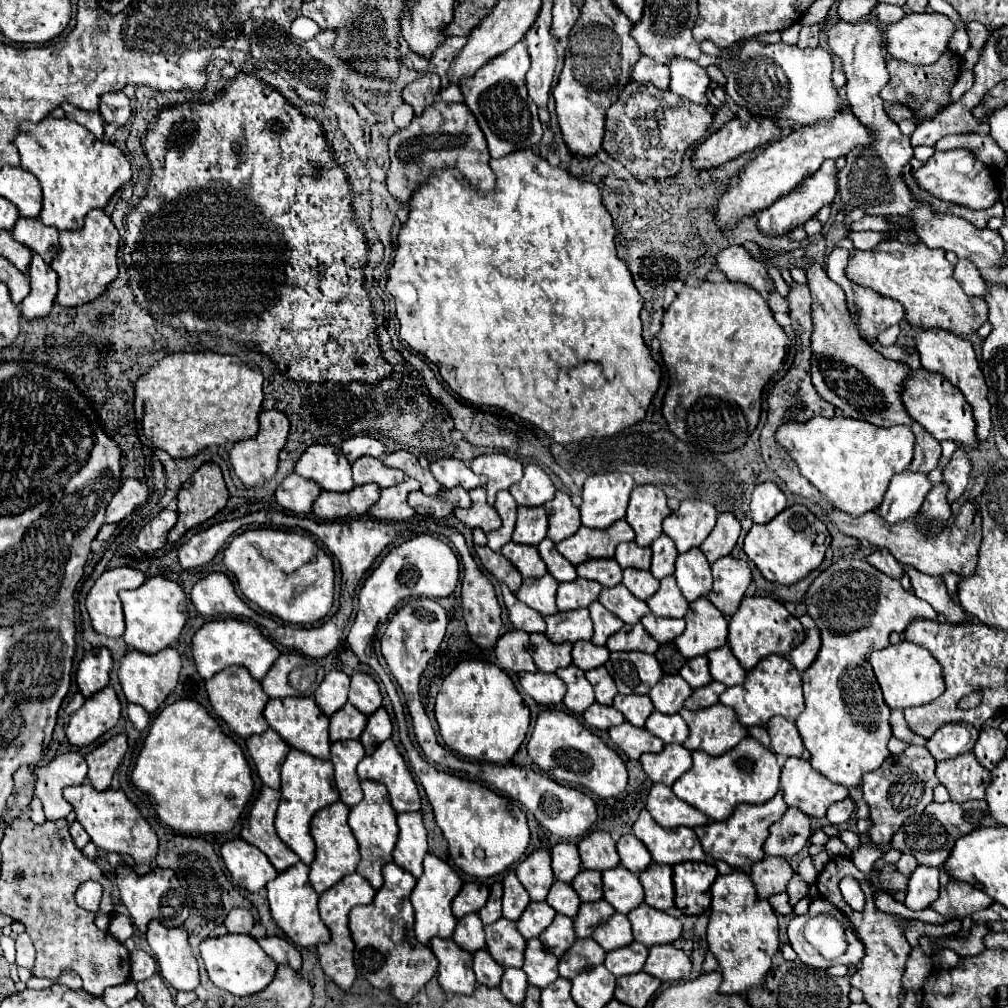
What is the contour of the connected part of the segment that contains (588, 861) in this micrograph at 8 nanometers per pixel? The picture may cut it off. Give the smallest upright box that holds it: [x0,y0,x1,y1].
[579,830,619,870]

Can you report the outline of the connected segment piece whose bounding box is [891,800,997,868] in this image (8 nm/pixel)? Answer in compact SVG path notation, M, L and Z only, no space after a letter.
M971 800L971 802L931 802L923 814L911 816L903 822L903 826L897 830L897 834L891 840L891 848L899 850L901 854L913 854L917 858L917 862L921 866L933 866L939 868L945 864L945 860L949 858L949 852L953 850L953 844L957 842L957 838L969 834L975 828L981 826L997 826L997 822L991 818L989 810L987 810L987 802L985 800Z

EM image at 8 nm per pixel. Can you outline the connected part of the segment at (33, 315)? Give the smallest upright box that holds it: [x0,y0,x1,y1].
[21,254,57,320]

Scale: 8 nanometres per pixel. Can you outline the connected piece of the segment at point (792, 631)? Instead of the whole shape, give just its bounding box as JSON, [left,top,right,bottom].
[729,596,805,670]

